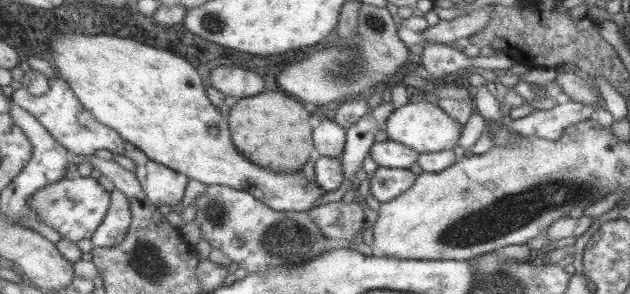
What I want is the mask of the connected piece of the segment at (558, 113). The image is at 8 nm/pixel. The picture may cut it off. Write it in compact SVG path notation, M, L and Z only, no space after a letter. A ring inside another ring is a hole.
M572 100L546 110L532 110L524 117L510 121L509 129L521 136L534 136L554 141L564 128L590 117L594 112L589 105Z

